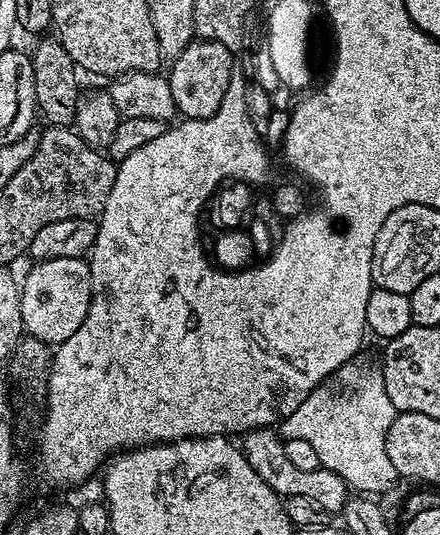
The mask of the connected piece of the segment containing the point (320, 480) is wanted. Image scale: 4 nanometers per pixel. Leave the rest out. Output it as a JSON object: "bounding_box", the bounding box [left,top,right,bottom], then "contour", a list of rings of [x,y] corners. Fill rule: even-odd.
{"bounding_box":[240,427,348,514],"contour":[[[273,427],[254,428],[251,432],[241,433],[240,447],[248,458],[248,466],[252,466],[252,470],[256,470],[256,474],[260,474],[260,478],[264,478],[264,482],[268,482],[268,486],[272,486],[272,490],[277,496],[313,498],[319,506],[324,506],[327,514],[338,514],[345,508],[348,489],[344,478],[340,478],[340,474],[324,467],[316,470],[298,469],[288,459],[288,454],[284,454],[284,443],[276,435]]]}

